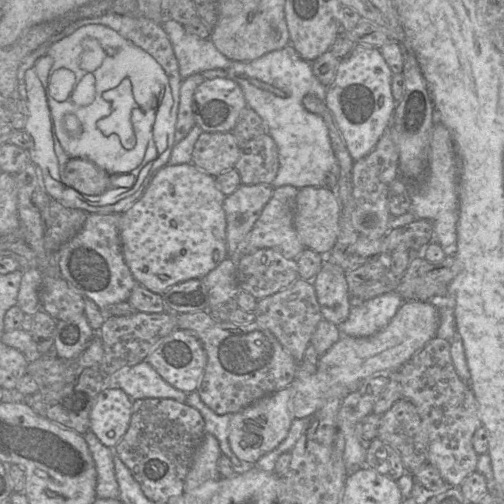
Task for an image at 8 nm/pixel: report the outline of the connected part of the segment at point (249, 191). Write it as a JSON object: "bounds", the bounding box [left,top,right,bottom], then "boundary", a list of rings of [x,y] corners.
{"bounds":[223,184,273,261],"boundary":[[[242,184],[223,204],[226,216],[226,242],[228,258],[239,261],[238,245],[252,230],[263,208],[273,195],[272,185]]]}

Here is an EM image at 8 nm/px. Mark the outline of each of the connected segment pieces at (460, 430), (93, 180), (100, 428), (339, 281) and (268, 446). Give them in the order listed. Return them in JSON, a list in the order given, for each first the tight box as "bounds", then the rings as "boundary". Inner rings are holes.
[{"bounds":[399,339,481,487],"boundary":[[[431,339],[409,362],[399,370],[399,382],[402,386],[402,397],[412,402],[425,425],[429,439],[427,463],[433,465],[442,479],[449,486],[459,487],[473,472],[477,471],[479,455],[476,453],[472,438],[474,432],[481,427],[478,403],[469,384],[456,373],[450,354],[448,340]]]},{"bounds":[64,139,158,195],"boundary":[[[150,139],[146,153],[141,164],[129,173],[109,174],[95,163],[88,159],[71,158],[66,164],[64,171],[64,182],[80,192],[83,195],[99,195],[104,191],[115,191],[115,194],[126,192],[129,187],[132,187],[138,176],[140,170],[150,161],[154,161],[158,157],[157,146],[155,139]]]},{"bounds":[89,386,132,449],"boundary":[[[108,386],[96,396],[89,414],[89,430],[103,445],[113,449],[126,433],[132,401],[116,386]]]},{"bounds":[312,257,351,326],"boundary":[[[326,257],[312,283],[323,319],[338,326],[348,318],[351,309],[349,288],[345,271]]]},{"bounds":[228,386,292,464],"boundary":[[[291,386],[268,394],[231,417],[228,443],[233,454],[243,463],[255,464],[266,453],[275,449],[287,436],[292,423]]]}]

